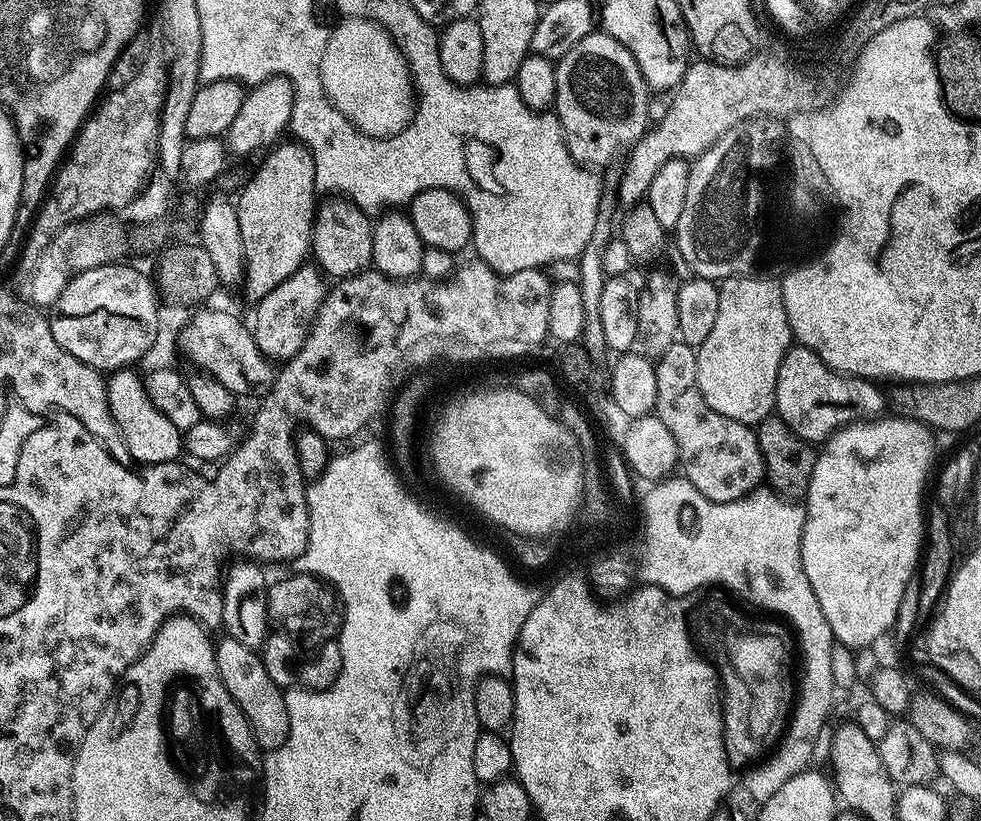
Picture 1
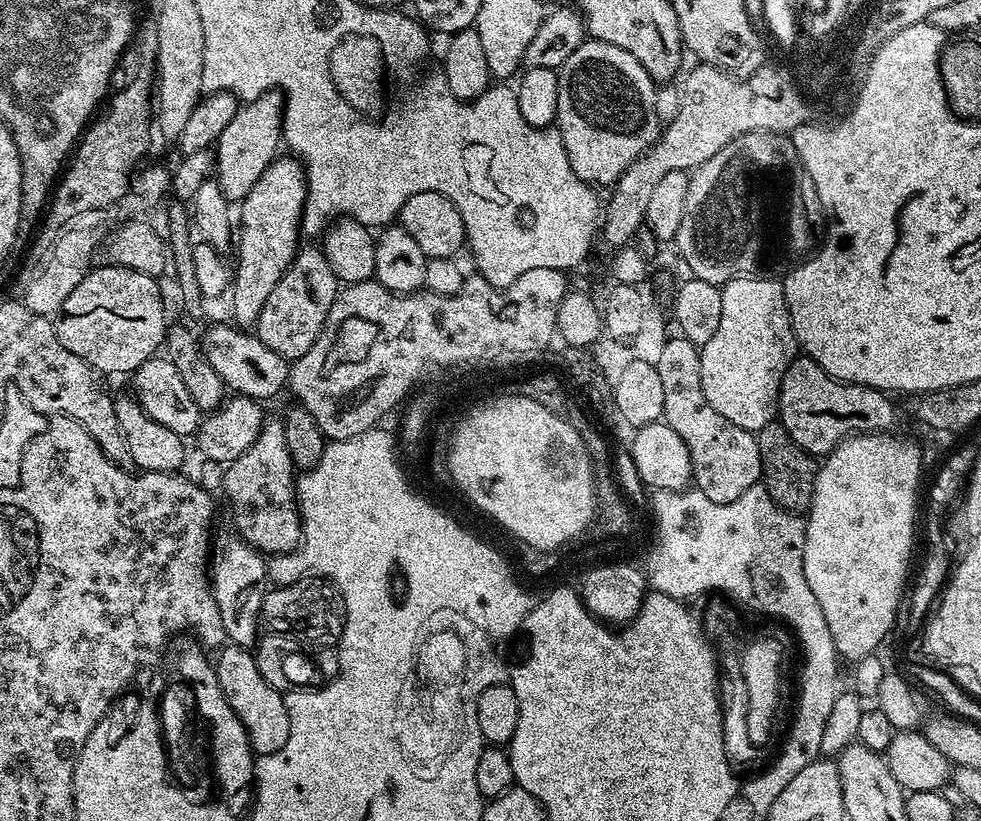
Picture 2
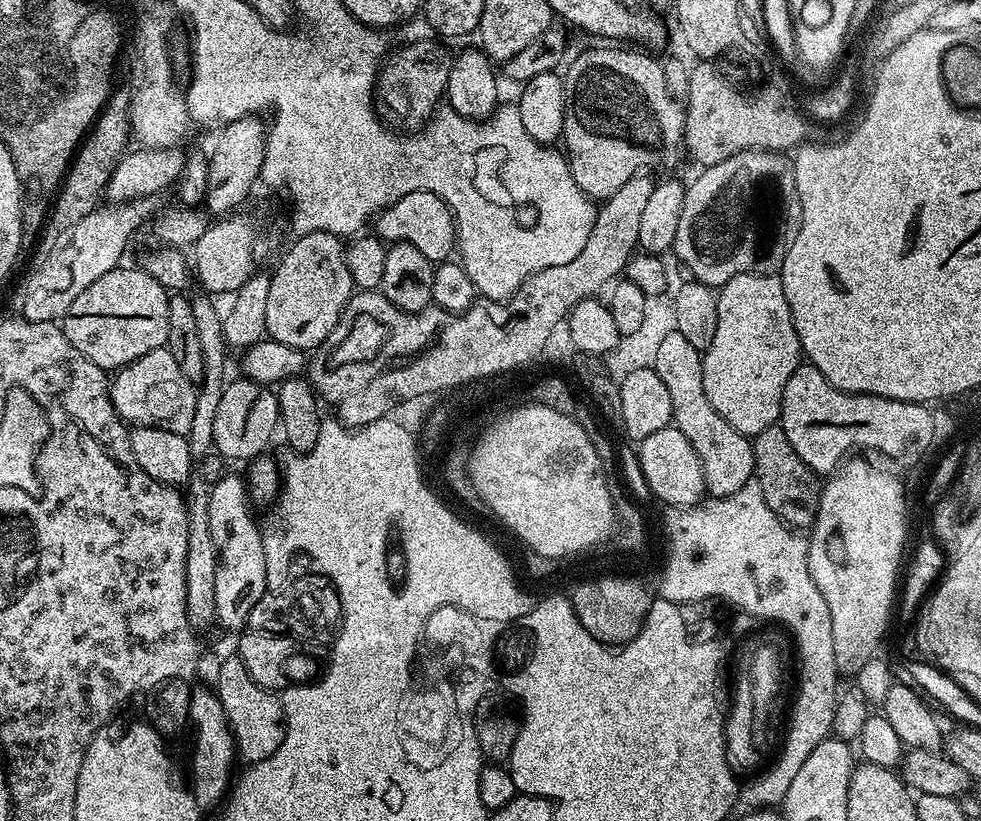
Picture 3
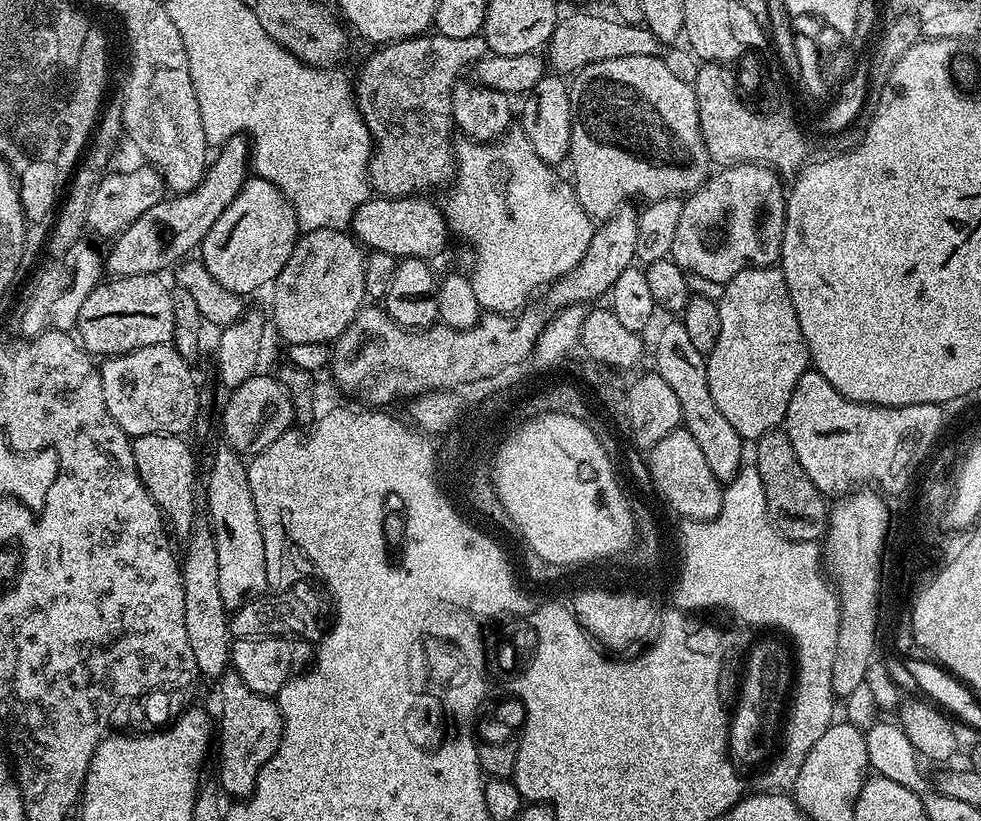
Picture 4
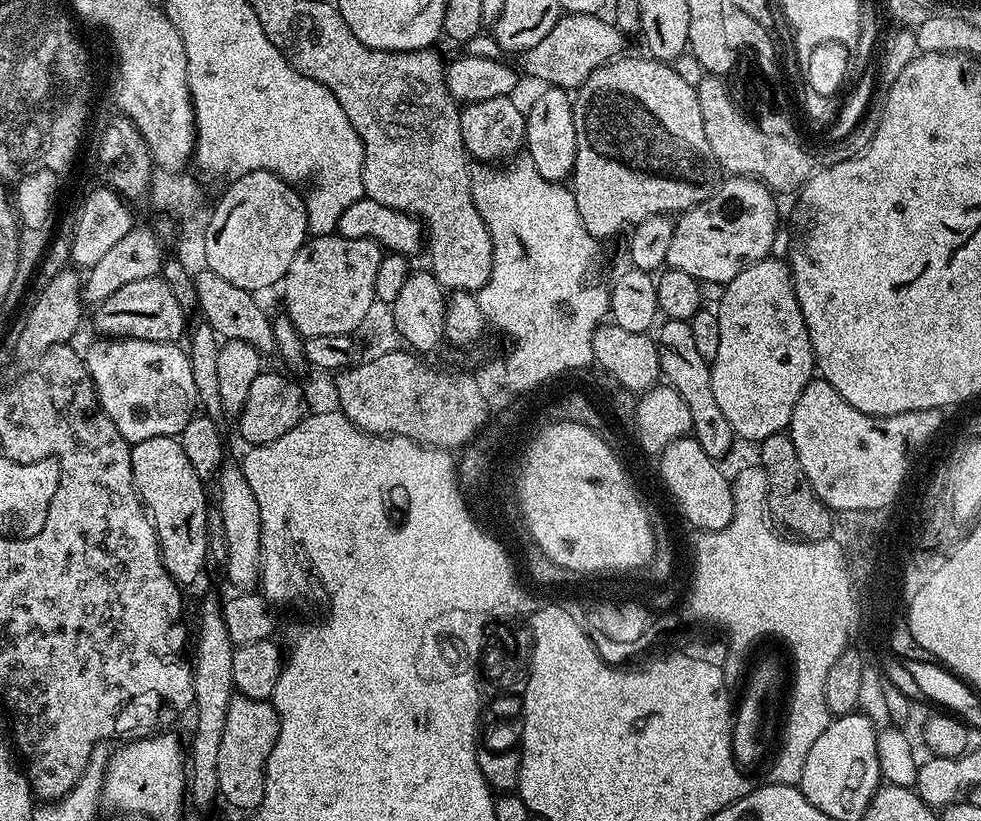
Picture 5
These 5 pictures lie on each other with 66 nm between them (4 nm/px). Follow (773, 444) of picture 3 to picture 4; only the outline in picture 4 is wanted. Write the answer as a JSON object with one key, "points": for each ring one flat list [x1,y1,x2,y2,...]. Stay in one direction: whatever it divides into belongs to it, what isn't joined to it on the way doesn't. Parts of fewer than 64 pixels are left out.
{"points":[[773,430,762,434,755,441,756,460,754,466,762,478,762,486,766,490,766,506,769,517,778,525,781,532,789,540,816,542,827,533,830,504,823,492,810,482,810,474,802,470,802,462,798,462,798,454,794,454,787,432]]}

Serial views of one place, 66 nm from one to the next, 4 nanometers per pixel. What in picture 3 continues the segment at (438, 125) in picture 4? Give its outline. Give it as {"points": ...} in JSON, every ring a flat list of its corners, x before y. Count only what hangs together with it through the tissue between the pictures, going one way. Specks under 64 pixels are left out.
{"points":[[431,39,416,40,413,44,398,49,396,53,393,51,383,61,376,81,374,100,379,111,389,121,391,121,390,119,397,120,401,124,399,127,404,130,423,128,431,120,432,113,437,111,438,103,436,104,436,99,439,96,441,99,448,90,453,53,447,52,439,39]]}

